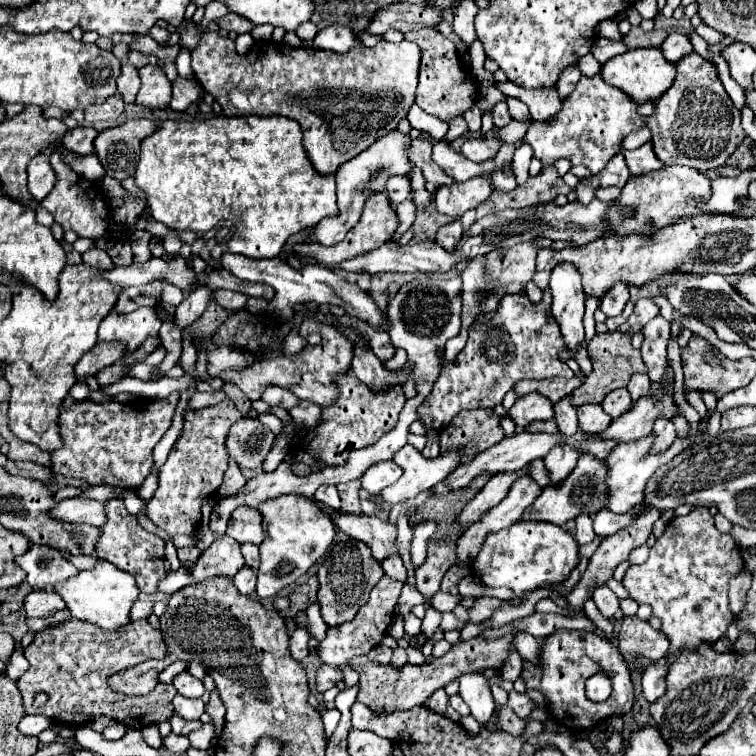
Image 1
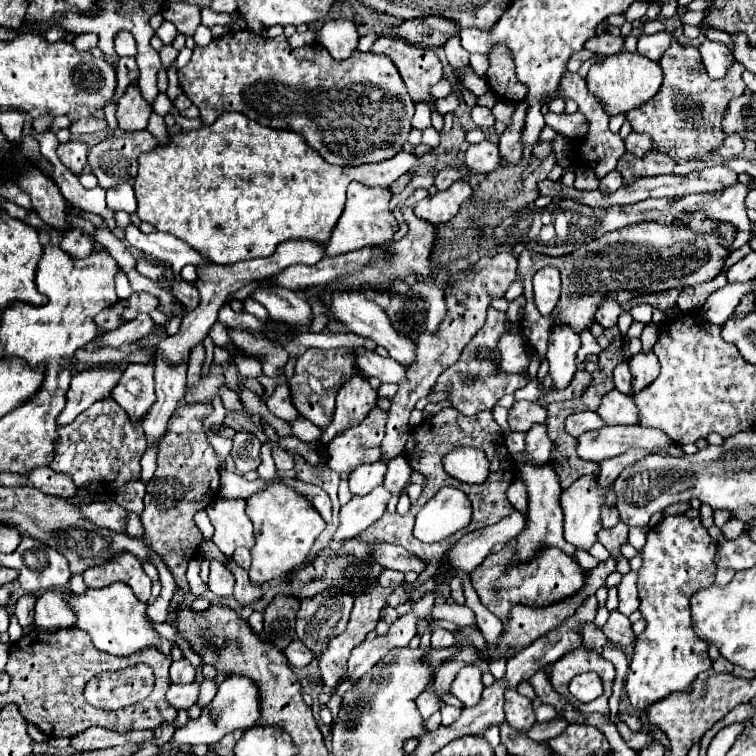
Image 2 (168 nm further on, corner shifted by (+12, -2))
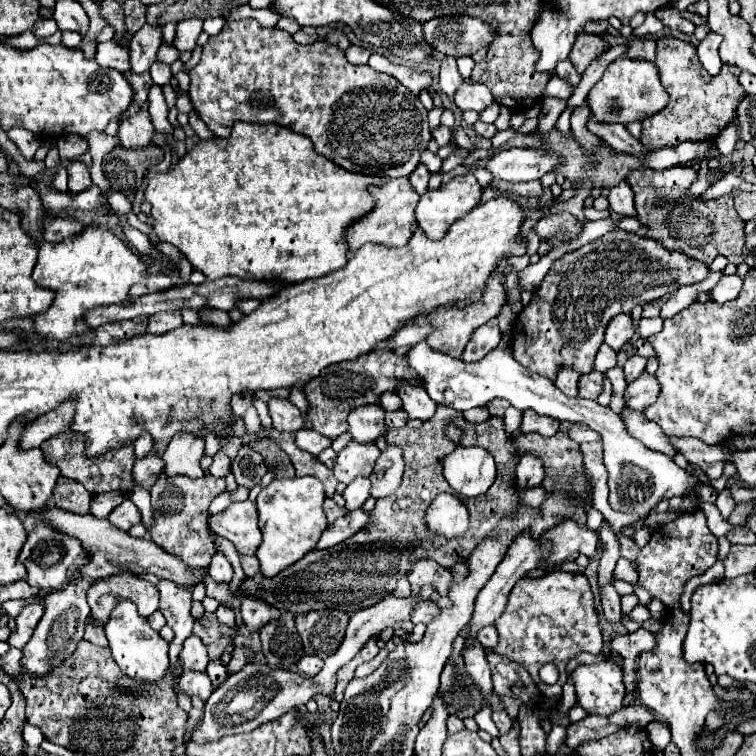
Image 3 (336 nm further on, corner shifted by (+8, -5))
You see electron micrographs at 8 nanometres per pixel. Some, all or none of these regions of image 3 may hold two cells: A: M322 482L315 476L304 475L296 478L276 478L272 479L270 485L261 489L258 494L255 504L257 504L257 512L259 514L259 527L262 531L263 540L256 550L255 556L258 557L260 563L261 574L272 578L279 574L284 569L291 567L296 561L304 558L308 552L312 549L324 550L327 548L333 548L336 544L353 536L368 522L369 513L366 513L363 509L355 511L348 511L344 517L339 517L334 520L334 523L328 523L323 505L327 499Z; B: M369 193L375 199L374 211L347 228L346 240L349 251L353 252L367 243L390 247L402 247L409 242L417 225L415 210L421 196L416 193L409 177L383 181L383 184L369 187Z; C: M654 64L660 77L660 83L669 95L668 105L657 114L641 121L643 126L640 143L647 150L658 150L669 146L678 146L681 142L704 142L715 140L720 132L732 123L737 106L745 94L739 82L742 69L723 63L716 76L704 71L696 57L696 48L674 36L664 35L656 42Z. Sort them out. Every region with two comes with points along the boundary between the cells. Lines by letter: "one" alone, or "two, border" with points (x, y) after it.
A: two, border (328, 523), (320, 533), (314, 546), (315, 548)
B: one
C: one

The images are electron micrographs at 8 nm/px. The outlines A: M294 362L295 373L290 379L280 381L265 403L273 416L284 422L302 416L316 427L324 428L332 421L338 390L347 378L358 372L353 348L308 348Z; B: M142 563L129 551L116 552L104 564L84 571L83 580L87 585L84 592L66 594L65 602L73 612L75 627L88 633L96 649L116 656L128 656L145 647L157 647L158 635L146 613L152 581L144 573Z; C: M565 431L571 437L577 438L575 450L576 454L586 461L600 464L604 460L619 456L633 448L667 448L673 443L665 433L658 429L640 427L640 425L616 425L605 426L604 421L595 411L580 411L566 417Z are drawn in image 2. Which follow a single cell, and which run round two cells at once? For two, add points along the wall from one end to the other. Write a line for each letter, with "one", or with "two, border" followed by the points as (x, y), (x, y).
A: two, border (286, 380), (290, 398), (299, 415)
B: two, border (87, 587), (98, 587), (114, 581), (120, 581), (125, 583), (133, 594), (146, 604)
C: two, border (604, 426), (581, 432), (576, 437)

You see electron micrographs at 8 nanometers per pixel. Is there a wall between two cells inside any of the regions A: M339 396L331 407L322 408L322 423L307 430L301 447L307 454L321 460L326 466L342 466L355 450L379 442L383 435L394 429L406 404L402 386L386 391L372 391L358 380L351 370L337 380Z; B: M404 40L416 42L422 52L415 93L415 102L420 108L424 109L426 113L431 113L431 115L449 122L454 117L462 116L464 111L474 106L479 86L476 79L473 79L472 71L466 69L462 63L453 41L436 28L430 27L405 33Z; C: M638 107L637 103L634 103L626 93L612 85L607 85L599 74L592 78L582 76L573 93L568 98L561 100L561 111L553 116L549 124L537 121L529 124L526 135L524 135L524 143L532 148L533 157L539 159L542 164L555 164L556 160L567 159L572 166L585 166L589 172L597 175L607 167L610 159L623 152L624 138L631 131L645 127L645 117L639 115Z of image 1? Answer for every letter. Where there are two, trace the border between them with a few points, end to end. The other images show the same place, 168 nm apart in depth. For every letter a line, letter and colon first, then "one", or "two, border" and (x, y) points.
A: one
B: one
C: one

